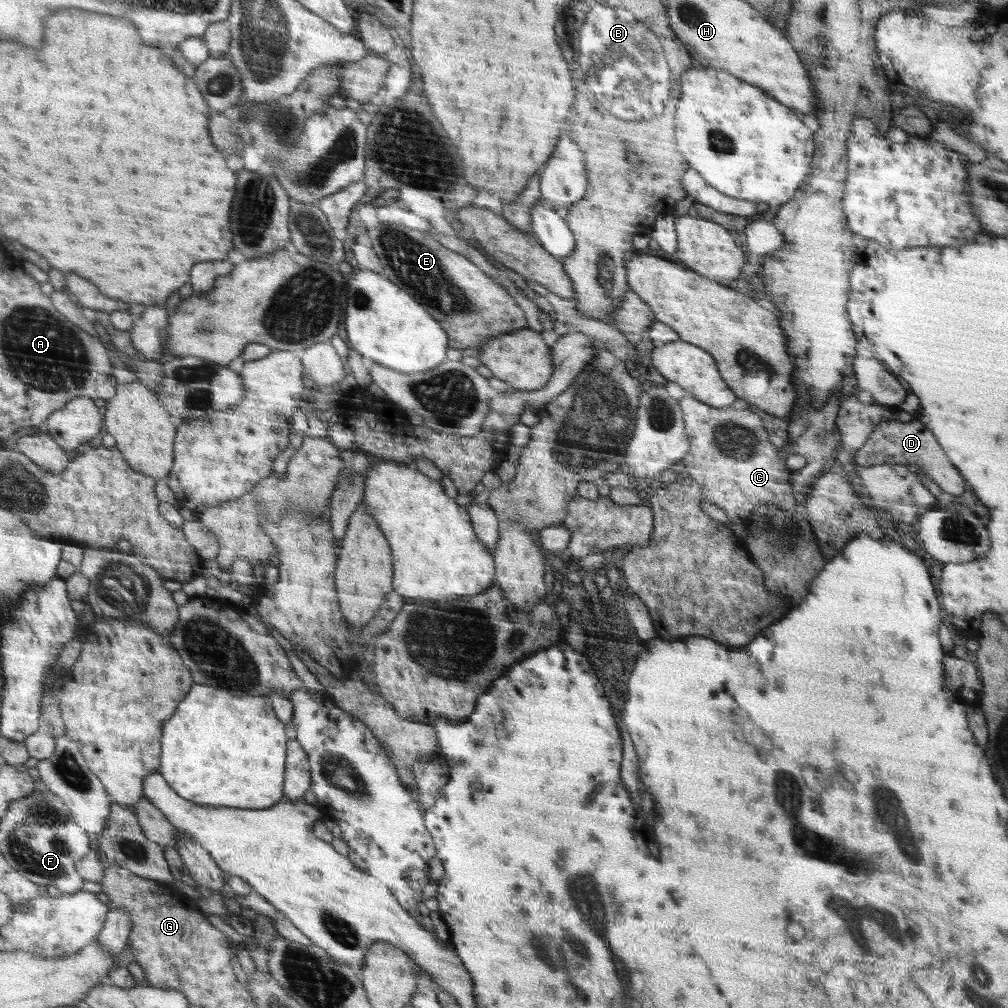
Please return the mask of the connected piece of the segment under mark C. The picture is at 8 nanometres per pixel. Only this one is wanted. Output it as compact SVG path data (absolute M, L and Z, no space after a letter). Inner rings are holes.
M686 394L680 400L684 412L686 433L691 443L691 451L681 460L686 466L683 476L697 482L703 488L704 500L722 508L734 524L746 524L754 514L756 507L764 503L772 503L784 510L792 508L796 501L792 498L792 486L788 482L790 468L788 464L778 460L778 448L768 442L768 434L762 426L762 418L750 410L734 410L727 406L716 408L714 405L704 404L696 397Z

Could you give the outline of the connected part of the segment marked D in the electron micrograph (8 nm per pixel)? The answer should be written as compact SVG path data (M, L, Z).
M917 417L910 422L880 421L876 423L866 444L855 453L854 460L860 466L874 466L874 464L888 462L888 464L920 468L924 475L932 478L944 492L956 497L959 497L968 488L965 477L960 476L960 472L948 462L946 454L942 452L942 447L936 442L934 433Z

